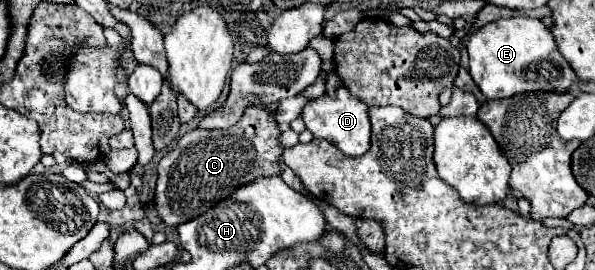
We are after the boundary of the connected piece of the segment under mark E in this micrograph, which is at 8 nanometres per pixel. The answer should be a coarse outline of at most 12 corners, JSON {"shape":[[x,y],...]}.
{"shape":[[518,16],[474,30],[468,72],[488,100],[576,80],[548,28]]}

